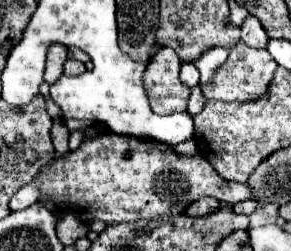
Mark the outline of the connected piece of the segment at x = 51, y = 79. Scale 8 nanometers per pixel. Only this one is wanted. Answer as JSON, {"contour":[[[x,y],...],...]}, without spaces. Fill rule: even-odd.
{"contour":[[[52,44],[52,48],[48,48],[46,72],[44,72],[44,80],[48,84],[54,84],[62,76],[62,64],[64,64],[64,60],[66,60],[66,46]]]}

